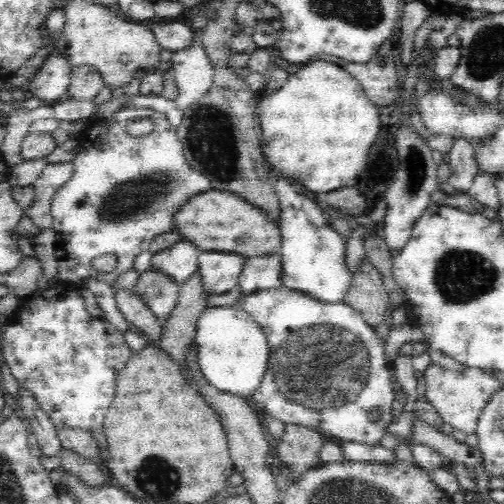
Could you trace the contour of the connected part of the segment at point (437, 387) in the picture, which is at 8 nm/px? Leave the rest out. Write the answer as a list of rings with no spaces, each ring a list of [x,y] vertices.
[[[430,362],[430,366],[423,372],[422,380],[425,384],[425,400],[439,414],[439,418],[450,424],[453,430],[460,430],[466,434],[474,434],[477,422],[484,406],[488,404],[490,396],[500,390],[500,380],[496,379],[494,369],[466,367],[464,371],[448,370],[441,365]]]

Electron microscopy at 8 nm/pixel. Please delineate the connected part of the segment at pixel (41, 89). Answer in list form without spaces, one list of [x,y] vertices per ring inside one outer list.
[[[62,53],[49,56],[25,86],[28,96],[36,96],[43,105],[56,102],[68,90],[72,65]]]

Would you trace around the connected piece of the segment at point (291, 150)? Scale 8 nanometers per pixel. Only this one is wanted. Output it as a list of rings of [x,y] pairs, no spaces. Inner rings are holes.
[[[316,60],[304,66],[300,72],[290,75],[276,92],[259,100],[257,118],[262,129],[261,147],[270,167],[281,172],[298,188],[322,195],[354,186],[380,130],[377,105],[370,104],[362,88],[358,80],[336,64]]]

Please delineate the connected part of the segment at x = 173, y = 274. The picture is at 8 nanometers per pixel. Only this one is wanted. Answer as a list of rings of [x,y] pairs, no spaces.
[[[182,240],[170,249],[154,254],[151,268],[163,272],[176,284],[182,285],[197,270],[199,256],[200,251],[192,243]]]

